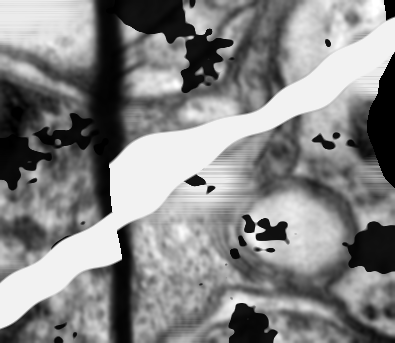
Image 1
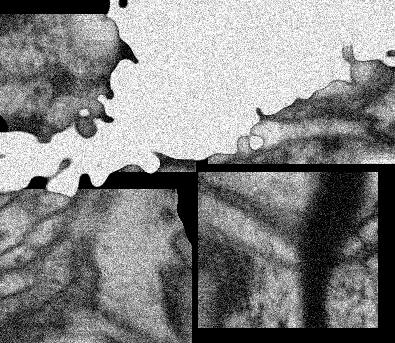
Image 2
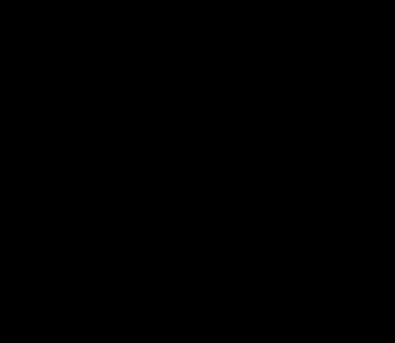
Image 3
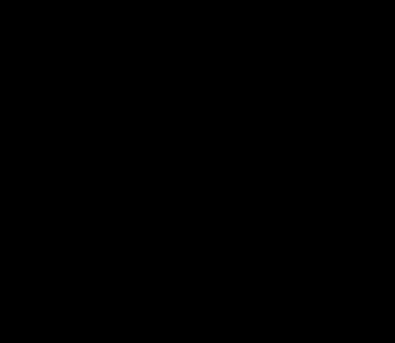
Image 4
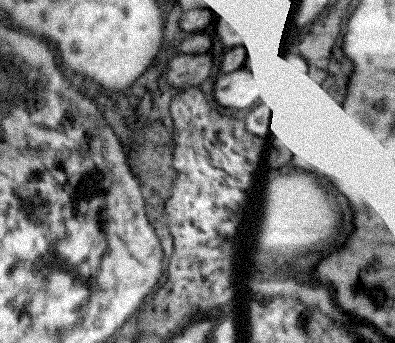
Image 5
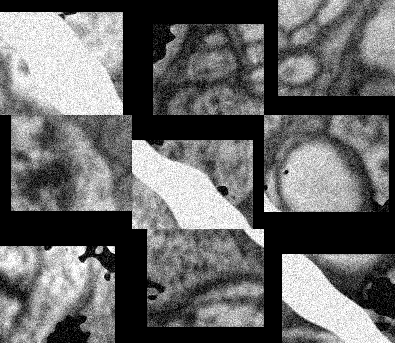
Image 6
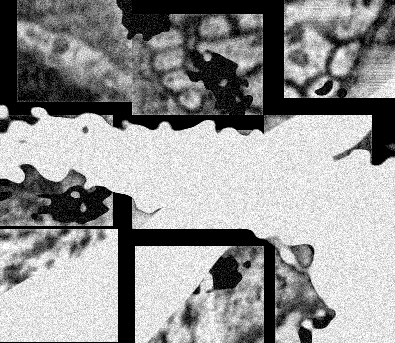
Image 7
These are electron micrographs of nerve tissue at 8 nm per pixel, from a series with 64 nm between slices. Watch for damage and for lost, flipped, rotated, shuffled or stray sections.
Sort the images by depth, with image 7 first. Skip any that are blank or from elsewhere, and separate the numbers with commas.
7, 2, 1, 5, 6

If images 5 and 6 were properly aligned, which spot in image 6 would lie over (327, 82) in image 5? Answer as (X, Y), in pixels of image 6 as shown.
(333, 87)

